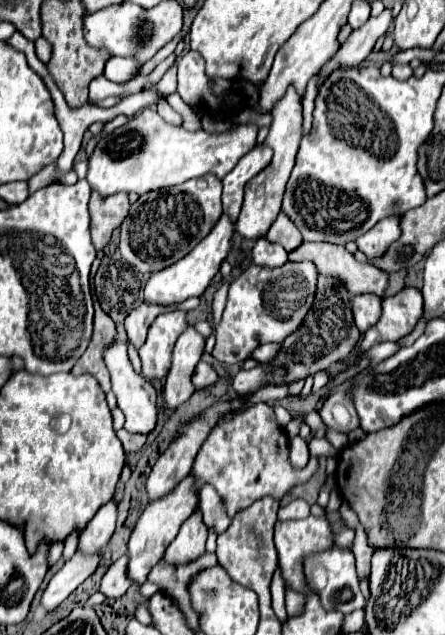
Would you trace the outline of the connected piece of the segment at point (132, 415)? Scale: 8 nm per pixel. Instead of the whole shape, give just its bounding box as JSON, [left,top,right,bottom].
[104,341,156,433]

